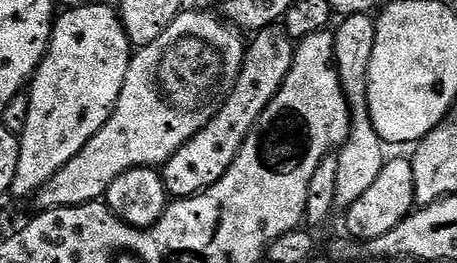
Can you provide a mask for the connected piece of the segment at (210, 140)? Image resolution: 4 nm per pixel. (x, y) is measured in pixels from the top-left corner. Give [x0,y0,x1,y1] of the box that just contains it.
[160,23,295,198]

